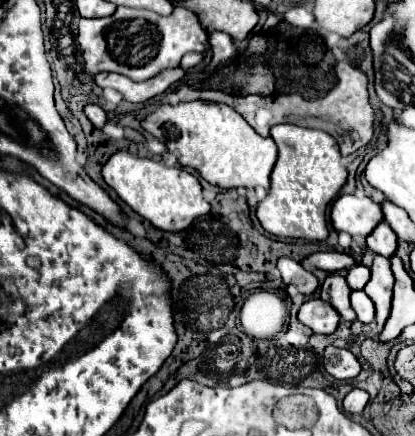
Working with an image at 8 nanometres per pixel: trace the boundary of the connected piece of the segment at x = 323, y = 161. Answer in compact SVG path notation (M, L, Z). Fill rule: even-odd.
M277 124L271 128L279 152L271 170L271 188L265 200L257 206L257 218L261 226L281 238L303 238L309 242L321 242L329 236L327 206L337 198L341 186L347 180L347 170L341 164L339 144L323 130L301 128L295 124Z

